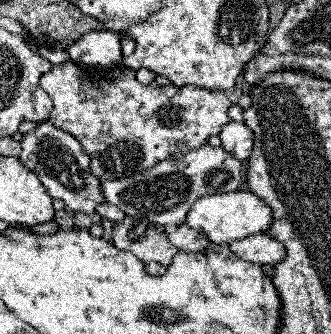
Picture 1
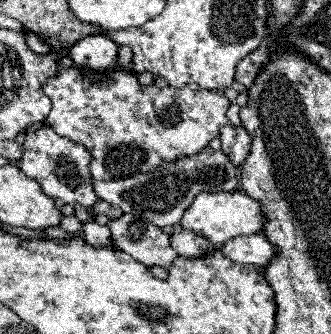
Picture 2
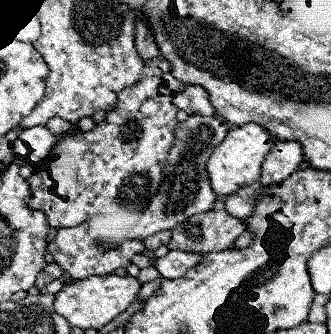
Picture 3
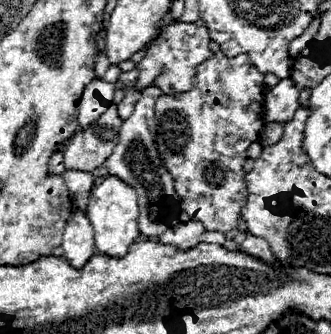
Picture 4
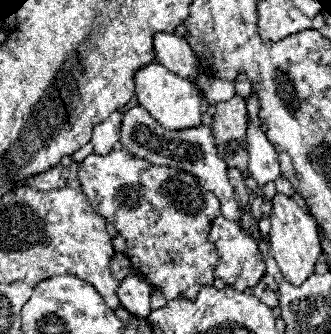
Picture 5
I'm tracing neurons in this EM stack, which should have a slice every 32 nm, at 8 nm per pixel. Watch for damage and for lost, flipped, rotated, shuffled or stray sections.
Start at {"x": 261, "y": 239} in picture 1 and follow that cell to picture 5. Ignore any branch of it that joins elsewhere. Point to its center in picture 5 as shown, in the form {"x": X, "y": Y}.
{"x": 172, "y": 49}

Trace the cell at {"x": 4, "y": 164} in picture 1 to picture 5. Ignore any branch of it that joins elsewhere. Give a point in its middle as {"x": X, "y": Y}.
{"x": 294, "y": 240}

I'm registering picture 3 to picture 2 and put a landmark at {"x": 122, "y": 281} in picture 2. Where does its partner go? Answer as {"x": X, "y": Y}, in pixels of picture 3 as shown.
{"x": 222, "y": 275}

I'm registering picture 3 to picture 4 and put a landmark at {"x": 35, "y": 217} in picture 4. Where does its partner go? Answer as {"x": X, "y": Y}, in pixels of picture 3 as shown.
{"x": 299, "y": 209}

